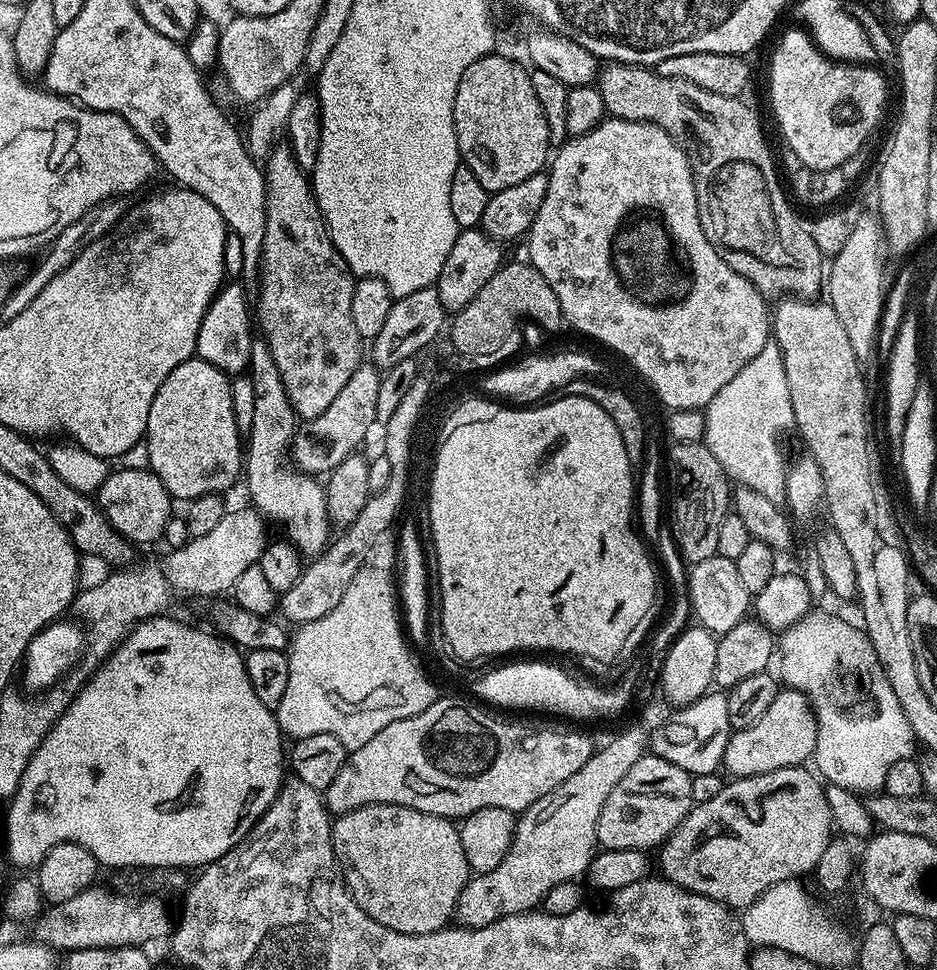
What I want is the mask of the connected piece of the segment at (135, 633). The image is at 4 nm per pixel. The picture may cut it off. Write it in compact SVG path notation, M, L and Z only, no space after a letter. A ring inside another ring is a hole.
M161 614L140 621L97 668L91 680L84 683L62 718L34 750L18 790L10 797L8 813L4 816L4 844L8 847L8 856L14 867L35 869L54 846L77 844L90 850L97 865L103 867L105 864L108 868L139 870L199 869L203 865L213 864L222 858L222 854L231 850L259 822L260 815L268 809L270 802L274 802L286 779L286 740L280 731L280 723L276 721L275 711L262 706L258 694L254 694L254 686L250 686L250 678L246 678L241 649L215 631L203 632L200 628L191 628L170 617Z

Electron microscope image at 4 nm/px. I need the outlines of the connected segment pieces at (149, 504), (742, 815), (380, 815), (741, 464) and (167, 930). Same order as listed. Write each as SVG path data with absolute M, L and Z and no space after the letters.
M117 467L109 471L94 499L104 512L104 517L112 523L113 530L136 546L159 541L166 522L174 515L173 497L168 495L166 486L162 486L162 482L148 468L130 470Z
M807 767L782 768L771 770L769 773L754 774L752 777L742 777L740 779L732 778L725 783L722 790L718 790L718 794L714 794L714 798L710 798L710 802L698 804L689 810L686 818L680 825L668 836L668 839L660 845L658 855L660 855L660 872L659 875L677 884L679 888L685 888L688 892L694 894L702 894L706 898L710 898L714 902L726 905L727 908L733 910L743 910L749 908L758 897L766 890L770 890L772 886L778 882L786 882L787 880L795 880L804 877L808 872L811 873L815 869L817 862L822 858L822 853L826 850L826 846L834 838L834 827L831 818L830 805L826 800L824 793L825 785L818 779L815 771L809 770Z
M397 804L362 806L333 819L332 845L349 896L370 914L370 918L402 934L430 934L449 927L456 914L458 898L470 878L460 829L449 817L426 814Z
M770 342L758 350L758 355L750 358L718 394L703 409L704 414L704 438L703 443L708 445L710 454L718 458L722 470L726 473L729 481L737 485L758 490L758 494L764 494L766 498L777 502L785 499L787 490L786 461L784 452L780 449L780 435L787 428L794 425L794 406L790 402L790 385L786 383L786 366L782 362L782 350L775 342Z
M90 887L82 894L74 894L74 898L66 898L66 902L45 907L34 921L35 943L67 954L87 948L144 946L147 940L171 937L174 916L168 913L167 906L160 901L163 899L148 894L145 900L131 900L128 896L119 896L108 888L100 887Z

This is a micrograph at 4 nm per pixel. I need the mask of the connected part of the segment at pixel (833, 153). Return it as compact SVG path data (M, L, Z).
M797 27L782 33L772 52L772 65L768 68L768 92L772 95L776 124L789 150L815 173L840 166L852 156L861 155L860 147L867 142L868 135L879 126L884 116L888 84L882 73L875 72L875 67L829 58L803 27Z

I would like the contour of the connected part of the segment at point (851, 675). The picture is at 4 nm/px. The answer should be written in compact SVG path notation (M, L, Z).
M812 610L782 632L778 640L778 664L779 660L779 675L782 680L784 675L783 683L789 689L796 689L807 696L816 717L815 771L827 783L842 786L855 794L875 794L881 791L890 766L913 755L914 737L910 722L906 722L906 714L902 714L902 706L898 706L894 686L890 686L878 662L878 654L874 654L868 633L859 625L847 624L840 616Z

